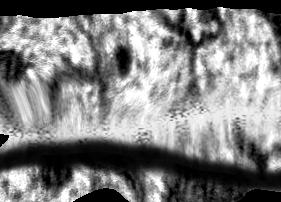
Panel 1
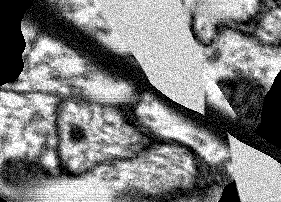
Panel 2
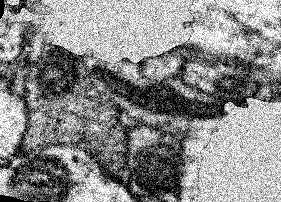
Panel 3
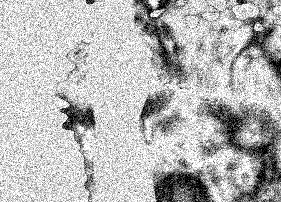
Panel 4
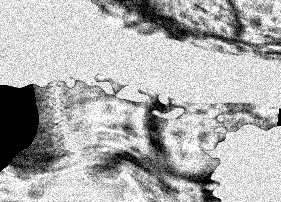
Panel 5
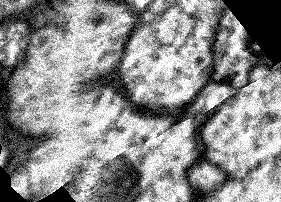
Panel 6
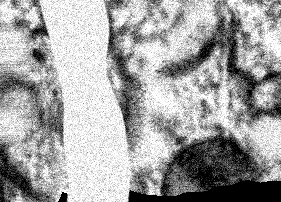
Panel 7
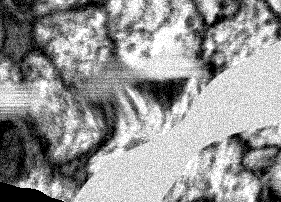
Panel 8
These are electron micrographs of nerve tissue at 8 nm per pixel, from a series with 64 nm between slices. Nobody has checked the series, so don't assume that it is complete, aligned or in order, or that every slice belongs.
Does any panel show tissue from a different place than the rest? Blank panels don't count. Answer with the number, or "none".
3

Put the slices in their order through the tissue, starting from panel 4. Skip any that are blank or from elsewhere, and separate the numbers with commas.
4, 8, 7, 2, 6, 5, 1

